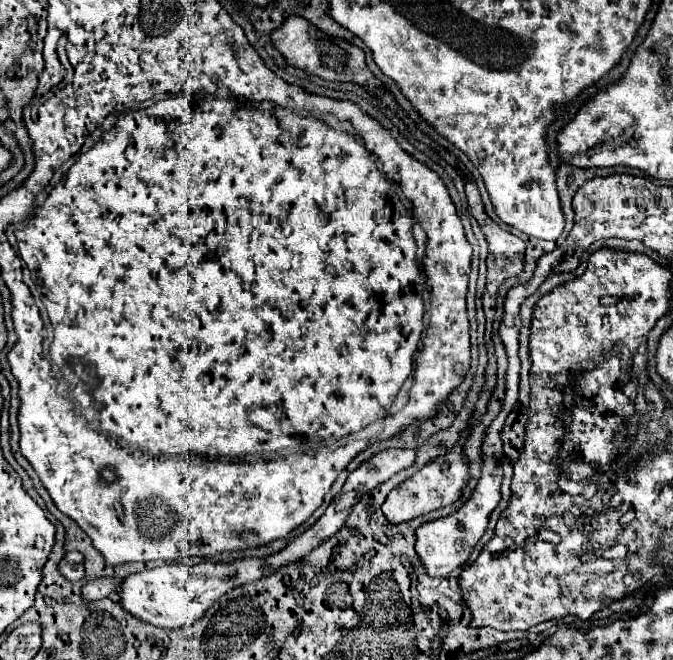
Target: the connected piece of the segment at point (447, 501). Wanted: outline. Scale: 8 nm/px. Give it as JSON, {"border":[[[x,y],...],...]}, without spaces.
{"border":[[[449,451],[445,457],[431,461],[425,465],[417,475],[409,477],[405,483],[401,483],[397,489],[393,489],[385,503],[383,503],[383,513],[389,523],[403,523],[409,519],[415,519],[419,515],[425,515],[429,511],[447,507],[461,497],[461,489],[469,483],[469,463],[463,459],[461,451]]]}

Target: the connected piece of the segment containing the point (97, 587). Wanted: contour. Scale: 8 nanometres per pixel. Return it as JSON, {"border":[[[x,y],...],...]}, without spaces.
{"border":[[[95,579],[95,581],[89,581],[81,589],[83,603],[93,603],[93,601],[99,601],[99,599],[107,597],[111,591],[115,591],[119,587],[119,583],[121,583],[121,579]]]}

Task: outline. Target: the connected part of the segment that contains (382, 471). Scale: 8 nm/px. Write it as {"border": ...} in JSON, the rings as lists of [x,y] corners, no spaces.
{"border":[[[411,449],[381,451],[347,477],[341,493],[355,493],[357,497],[361,497],[361,491],[371,491],[379,487],[395,473],[411,467],[413,463],[415,463],[415,451]]]}

